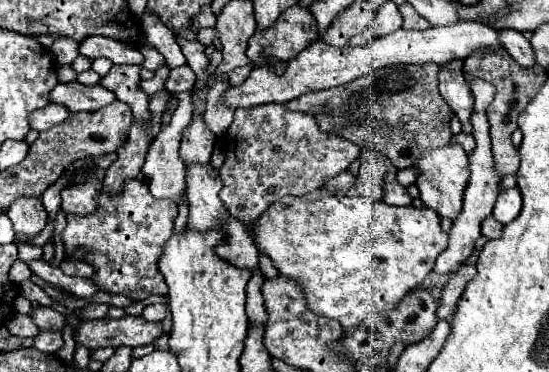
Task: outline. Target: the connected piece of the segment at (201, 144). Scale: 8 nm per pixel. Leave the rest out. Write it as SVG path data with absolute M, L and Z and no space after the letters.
M195 115L189 127L183 131L179 157L185 165L209 163L213 153L213 143L215 143L215 135L205 127L203 117Z

